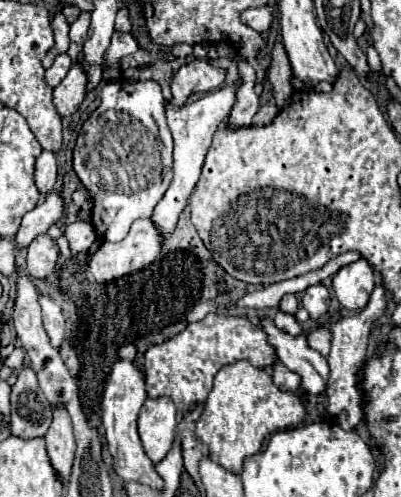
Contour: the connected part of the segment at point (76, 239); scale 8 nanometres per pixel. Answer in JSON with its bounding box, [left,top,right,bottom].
[65,221,95,255]

